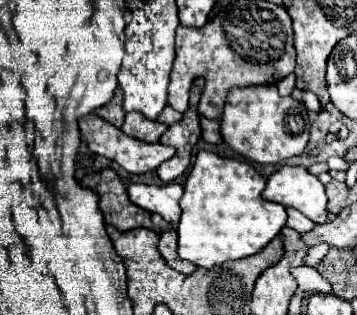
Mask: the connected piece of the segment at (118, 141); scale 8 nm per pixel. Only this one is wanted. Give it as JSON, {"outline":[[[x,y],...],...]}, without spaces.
{"outline":[[[94,113],[82,117],[82,119],[78,121],[78,125],[80,125],[80,133],[82,133],[82,137],[86,139],[90,151],[108,157],[110,161],[116,161],[124,171],[134,173],[134,175],[152,171],[152,169],[156,169],[160,163],[164,163],[164,161],[168,161],[170,157],[176,155],[176,149],[174,149],[174,147],[166,147],[166,145],[162,145],[162,143],[144,143],[144,141],[140,141],[140,139],[126,137],[120,129],[116,129],[114,125],[110,125],[110,123],[106,123],[104,119],[96,117]]]}

